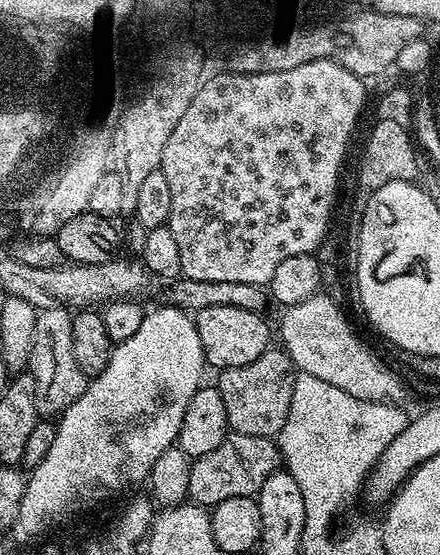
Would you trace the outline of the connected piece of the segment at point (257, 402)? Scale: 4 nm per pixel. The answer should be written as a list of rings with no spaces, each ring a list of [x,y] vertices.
[[[279,346],[267,347],[261,354],[261,358],[247,363],[246,366],[222,369],[218,373],[217,387],[221,394],[221,402],[225,402],[225,418],[228,429],[231,432],[240,432],[241,434],[278,437],[281,426],[285,426],[285,418],[289,416],[289,402],[293,402],[293,386],[296,375],[295,364]]]

